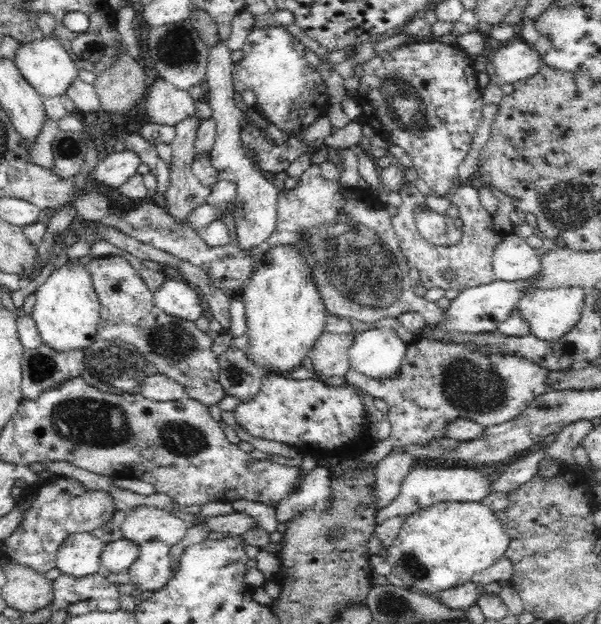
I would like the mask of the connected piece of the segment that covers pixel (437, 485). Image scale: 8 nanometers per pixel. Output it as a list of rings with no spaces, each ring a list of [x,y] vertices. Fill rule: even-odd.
[[[427,465],[413,467],[402,482],[398,497],[392,500],[388,506],[377,510],[376,524],[384,522],[386,518],[410,516],[418,509],[428,508],[434,503],[444,501],[481,502],[482,498],[490,494],[492,484],[491,476],[483,473],[482,469],[458,466],[429,468]]]

